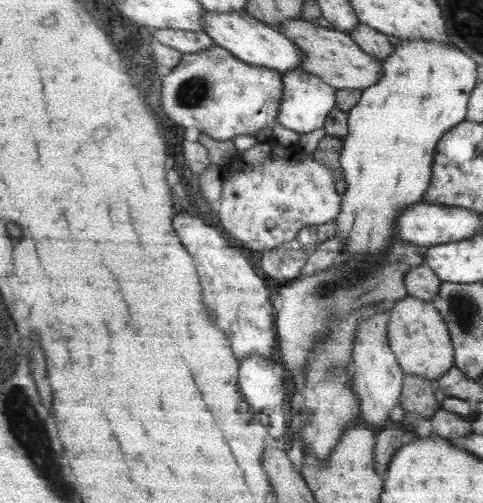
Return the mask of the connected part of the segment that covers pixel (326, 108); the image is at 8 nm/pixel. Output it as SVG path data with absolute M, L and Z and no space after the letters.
M295 68L283 74L286 90L277 122L300 134L324 128L329 114L337 107L337 89L326 84L322 77Z

